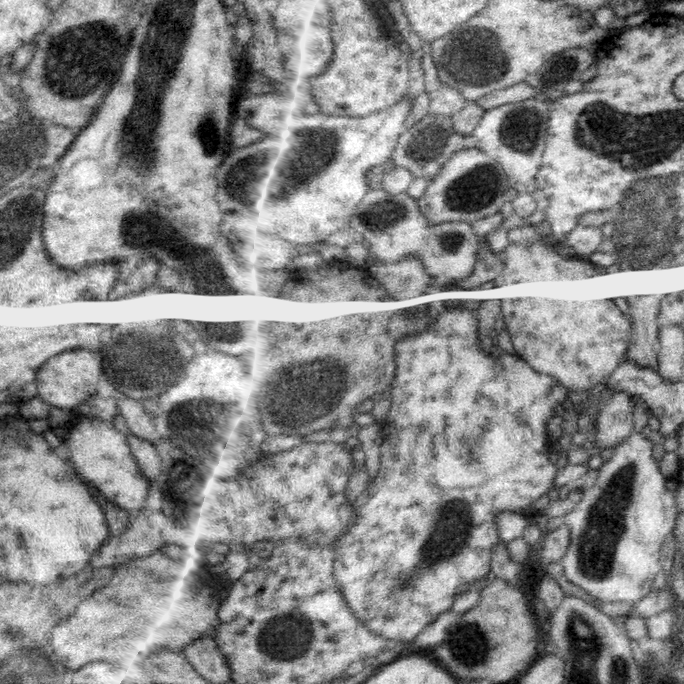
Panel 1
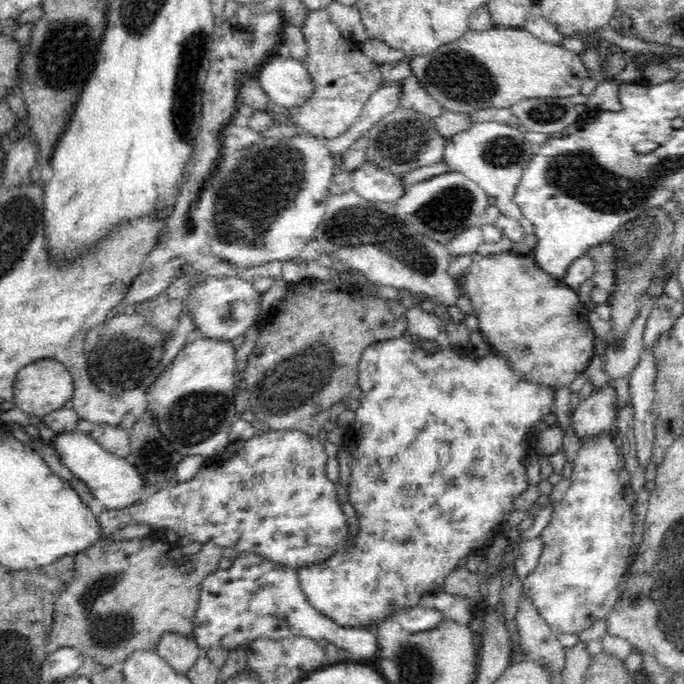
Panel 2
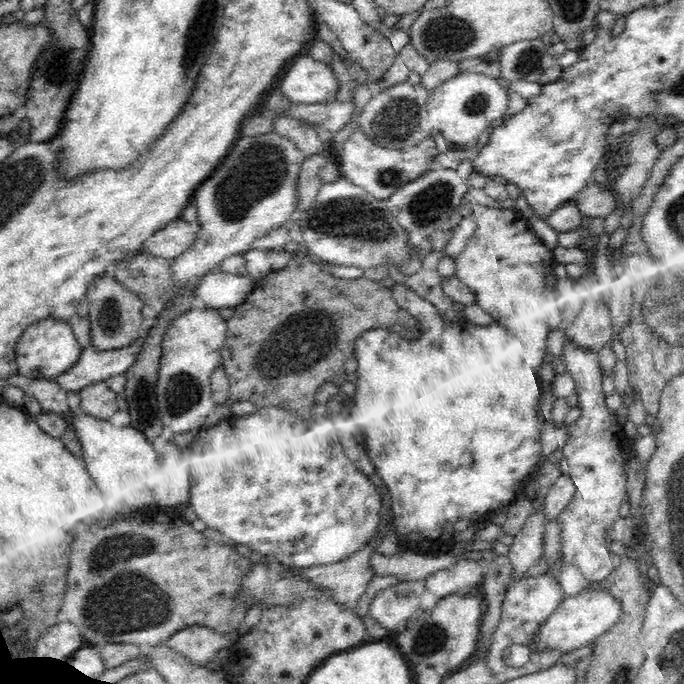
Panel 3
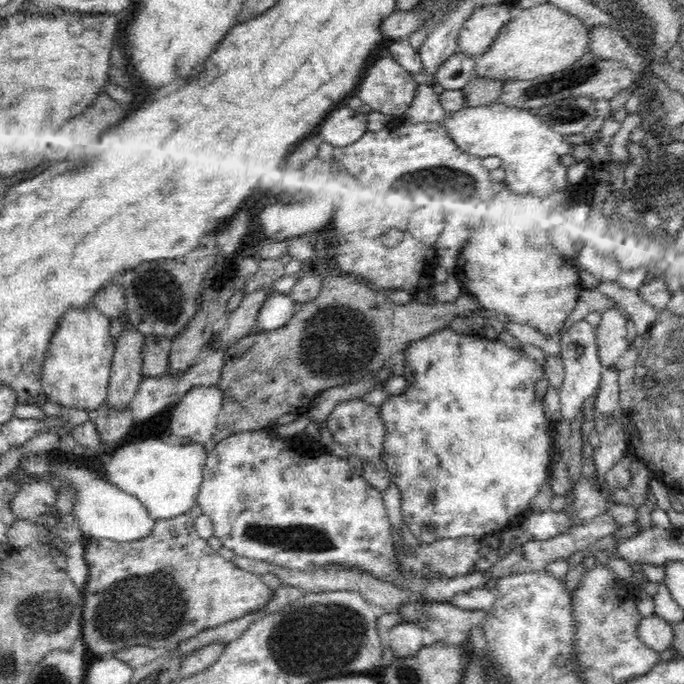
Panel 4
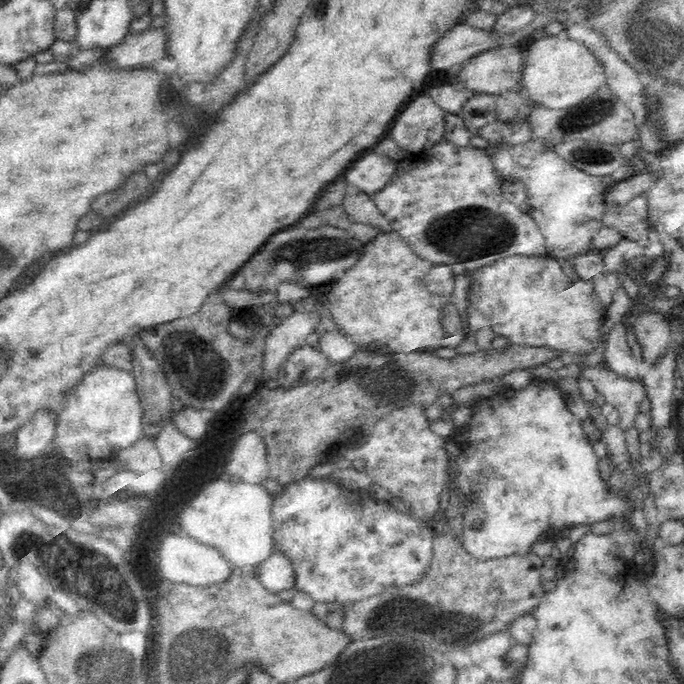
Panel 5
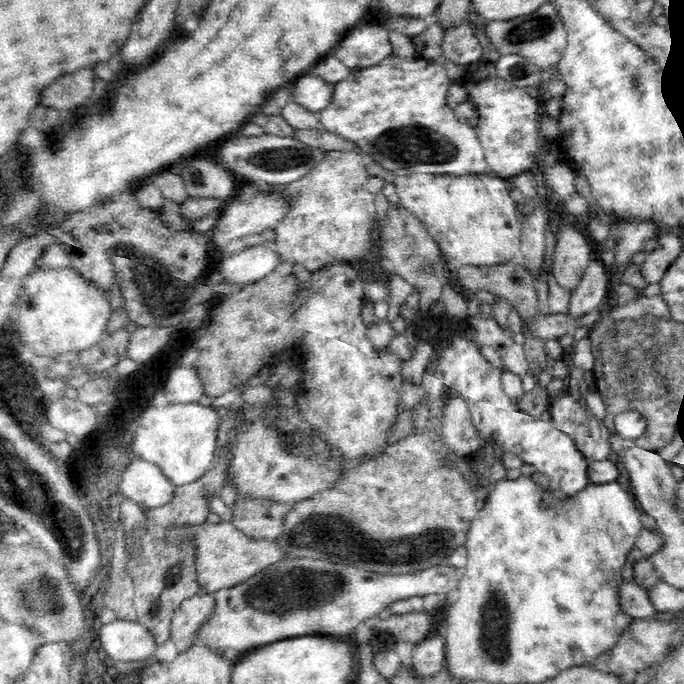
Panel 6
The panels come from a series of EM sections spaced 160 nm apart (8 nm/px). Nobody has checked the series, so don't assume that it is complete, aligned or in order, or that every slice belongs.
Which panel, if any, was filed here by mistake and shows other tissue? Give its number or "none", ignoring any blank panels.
none

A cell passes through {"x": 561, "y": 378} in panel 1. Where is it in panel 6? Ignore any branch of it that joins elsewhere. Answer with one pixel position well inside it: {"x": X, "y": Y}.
{"x": 471, "y": 220}

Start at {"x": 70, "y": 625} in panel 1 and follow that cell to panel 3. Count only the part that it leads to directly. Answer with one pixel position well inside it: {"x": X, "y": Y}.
{"x": 146, "y": 578}

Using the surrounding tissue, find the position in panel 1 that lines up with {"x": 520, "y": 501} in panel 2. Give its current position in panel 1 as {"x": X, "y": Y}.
{"x": 561, "y": 478}

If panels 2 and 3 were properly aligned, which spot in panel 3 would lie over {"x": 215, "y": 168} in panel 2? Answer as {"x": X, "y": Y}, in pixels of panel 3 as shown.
{"x": 206, "y": 154}

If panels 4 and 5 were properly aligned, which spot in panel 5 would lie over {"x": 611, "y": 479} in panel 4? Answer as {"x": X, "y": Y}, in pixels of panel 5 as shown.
{"x": 656, "y": 498}

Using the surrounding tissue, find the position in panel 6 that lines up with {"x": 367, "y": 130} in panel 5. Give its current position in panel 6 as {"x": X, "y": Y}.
{"x": 302, "y": 51}

